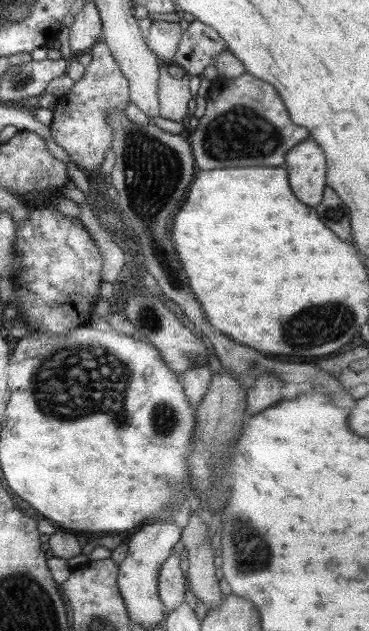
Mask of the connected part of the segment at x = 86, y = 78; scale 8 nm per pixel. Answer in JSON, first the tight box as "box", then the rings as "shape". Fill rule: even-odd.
{"box":[50,44,129,173],"shape":[[[104,44],[91,49],[92,60],[83,76],[74,82],[71,91],[55,103],[50,125],[52,137],[70,155],[70,159],[86,173],[100,169],[106,153],[113,147],[113,129],[107,123],[111,108],[125,110],[129,102],[128,79],[123,76],[119,64],[111,59]],[[61,107],[61,111],[58,110]]]}

